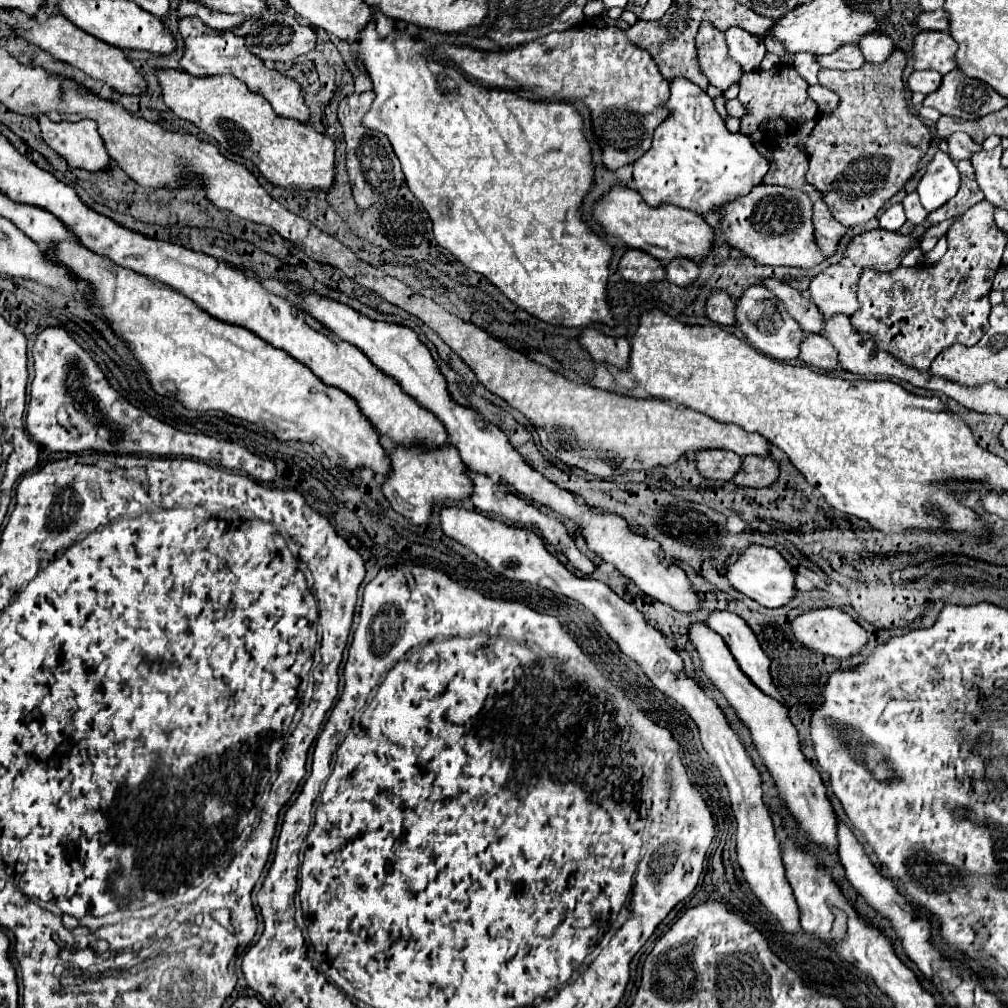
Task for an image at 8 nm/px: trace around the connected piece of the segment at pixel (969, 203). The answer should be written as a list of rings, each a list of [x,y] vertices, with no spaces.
[[[958,161],[956,167],[958,167],[960,179],[962,179],[960,189],[958,189],[958,193],[956,193],[948,203],[944,203],[944,205],[938,207],[936,211],[928,213],[926,219],[928,219],[932,225],[942,223],[942,221],[946,221],[946,219],[952,219],[954,215],[960,215],[960,213],[968,211],[970,207],[974,207],[976,203],[980,203],[980,201],[984,199],[978,183],[976,183],[976,179],[974,179],[974,169],[972,169],[972,165],[970,165],[968,161]]]

